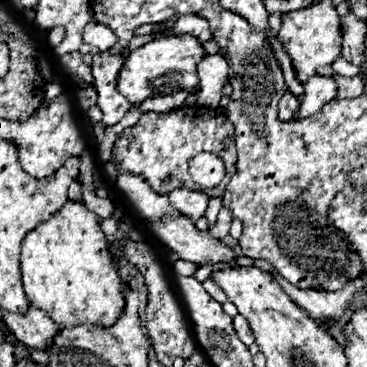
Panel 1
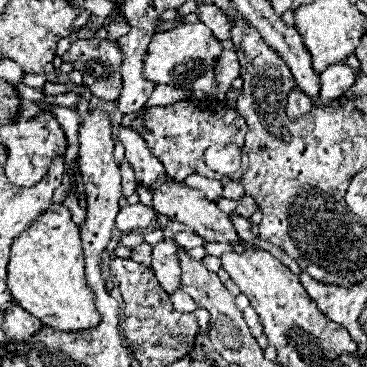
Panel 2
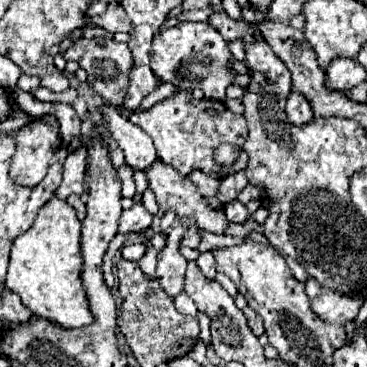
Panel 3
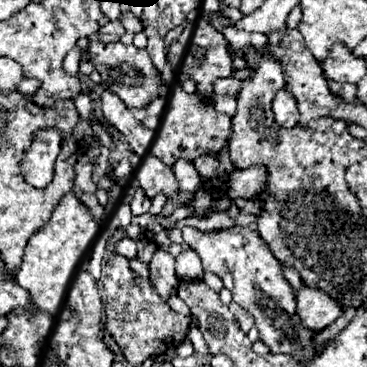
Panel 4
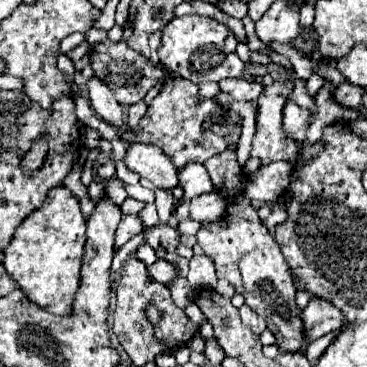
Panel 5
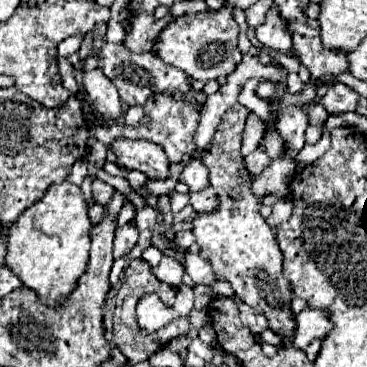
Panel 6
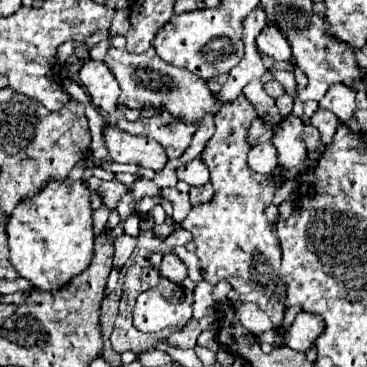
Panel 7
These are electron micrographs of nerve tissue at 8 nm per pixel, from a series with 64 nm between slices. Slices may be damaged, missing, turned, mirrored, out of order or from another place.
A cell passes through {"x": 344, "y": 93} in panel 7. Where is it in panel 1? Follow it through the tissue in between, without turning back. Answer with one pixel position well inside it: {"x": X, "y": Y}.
{"x": 347, "y": 88}

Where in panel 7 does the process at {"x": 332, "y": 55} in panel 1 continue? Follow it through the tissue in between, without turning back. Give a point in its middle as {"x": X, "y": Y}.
{"x": 355, "y": 10}

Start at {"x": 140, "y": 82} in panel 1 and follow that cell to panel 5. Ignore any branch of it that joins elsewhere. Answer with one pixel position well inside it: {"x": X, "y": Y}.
{"x": 202, "y": 50}

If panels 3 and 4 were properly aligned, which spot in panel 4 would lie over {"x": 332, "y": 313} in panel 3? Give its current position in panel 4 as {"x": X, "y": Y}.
{"x": 323, "y": 310}

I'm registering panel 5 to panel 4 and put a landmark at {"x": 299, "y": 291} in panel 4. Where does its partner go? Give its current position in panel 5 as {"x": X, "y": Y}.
{"x": 309, "y": 294}

